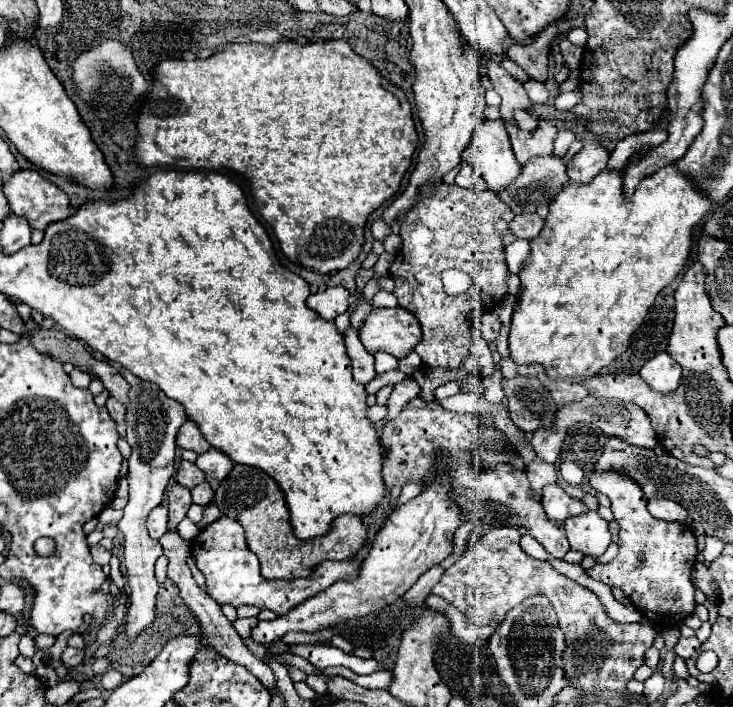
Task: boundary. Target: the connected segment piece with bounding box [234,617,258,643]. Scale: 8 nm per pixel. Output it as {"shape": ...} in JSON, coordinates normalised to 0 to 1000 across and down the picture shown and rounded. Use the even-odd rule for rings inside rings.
{"shape":[[[338,873],[338,876],[322,876],[319,878],[319,887],[330,895],[330,901],[333,901],[333,907],[338,907],[341,909],[341,890],[347,887],[352,881],[352,873]]]}

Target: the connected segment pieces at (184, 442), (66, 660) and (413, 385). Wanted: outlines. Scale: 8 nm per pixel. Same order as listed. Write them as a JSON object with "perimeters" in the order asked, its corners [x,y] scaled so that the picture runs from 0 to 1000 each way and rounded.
{"perimeters":[[[[256,595],[254,601],[246,604],[240,627],[243,627],[243,632],[262,635],[267,641],[281,641],[286,635],[286,627],[281,624],[281,618],[276,615],[276,610],[270,607],[270,601],[265,595]]],[[[101,915],[87,918],[87,926],[85,926],[87,943],[93,943],[93,946],[104,943],[104,941],[112,938],[112,932],[115,932],[115,918],[101,918]]],[[[558,533],[538,546],[536,553],[528,567],[528,588],[524,595],[532,595],[540,591],[557,569],[569,562],[573,556],[573,547],[566,539]]]]}

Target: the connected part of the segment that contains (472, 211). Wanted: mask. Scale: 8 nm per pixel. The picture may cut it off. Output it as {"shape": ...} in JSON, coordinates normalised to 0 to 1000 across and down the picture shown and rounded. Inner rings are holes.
{"shape":[[[598,262],[592,276],[587,281],[578,281],[578,287],[570,287],[562,298],[557,298],[554,313],[548,315],[548,352],[540,361],[535,378],[532,378],[532,392],[540,400],[540,420],[543,431],[562,440],[573,460],[576,460],[576,482],[568,488],[568,499],[576,505],[576,513],[584,519],[603,519],[603,522],[619,522],[628,519],[636,505],[638,505],[638,491],[641,491],[641,448],[644,440],[662,436],[667,438],[674,429],[685,426],[685,420],[693,414],[693,378],[690,378],[690,355],[685,344],[685,330],[677,324],[679,310],[693,298],[696,293],[671,270],[658,270],[649,273],[644,267],[633,267],[625,262]],[[608,380],[628,380],[644,392],[644,406],[622,420],[608,417],[603,406],[603,383]]]}

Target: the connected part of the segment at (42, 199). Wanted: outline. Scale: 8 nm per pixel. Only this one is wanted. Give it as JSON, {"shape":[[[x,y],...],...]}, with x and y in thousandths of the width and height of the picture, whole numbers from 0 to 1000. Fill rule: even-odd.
{"shape":[[[27,239],[27,242],[16,245],[5,256],[3,273],[11,281],[11,290],[14,290],[16,301],[33,304],[38,310],[38,315],[41,315],[44,324],[60,327],[68,315],[82,313],[82,310],[90,310],[98,301],[93,276],[82,264],[76,264],[71,256],[65,256],[63,250],[57,250],[49,239]]]}

